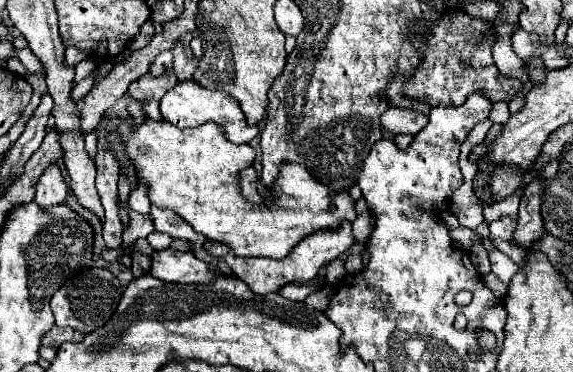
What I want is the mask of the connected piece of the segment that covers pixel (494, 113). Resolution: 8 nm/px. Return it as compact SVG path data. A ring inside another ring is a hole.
M499 101L493 105L489 115L489 119L491 119L494 124L504 124L505 122L507 122L507 120L509 120L510 115L511 114L509 112L508 103L504 101Z

